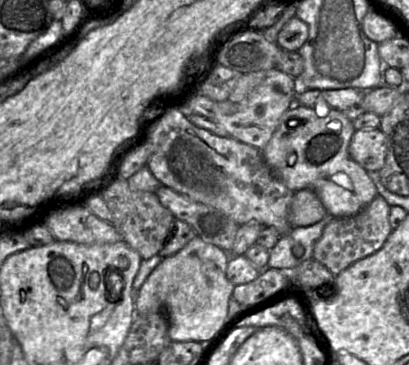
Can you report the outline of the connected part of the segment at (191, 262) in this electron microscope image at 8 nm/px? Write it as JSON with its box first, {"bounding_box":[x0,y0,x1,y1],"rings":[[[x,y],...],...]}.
{"bounding_box":[135,236,235,341],"rings":[[[199,236],[192,238],[181,250],[163,258],[136,292],[135,313],[147,315],[161,313],[168,323],[171,341],[209,340],[226,322],[229,300],[235,287],[226,277],[229,253],[205,242]]]}

